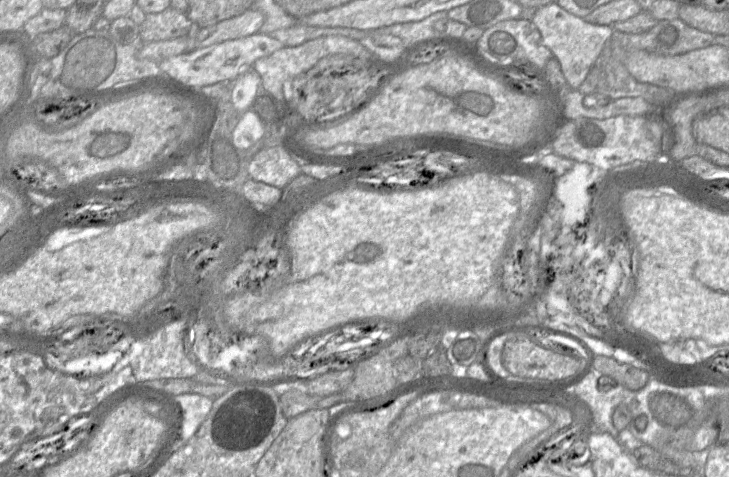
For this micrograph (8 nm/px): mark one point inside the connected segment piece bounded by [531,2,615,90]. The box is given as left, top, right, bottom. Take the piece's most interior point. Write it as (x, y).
(577, 44)

